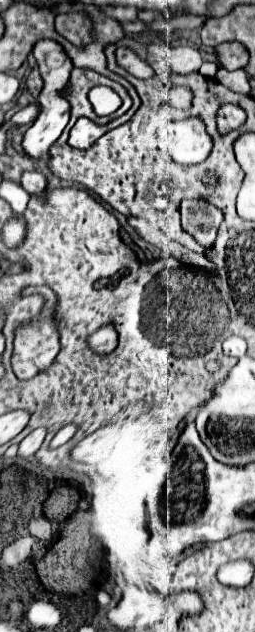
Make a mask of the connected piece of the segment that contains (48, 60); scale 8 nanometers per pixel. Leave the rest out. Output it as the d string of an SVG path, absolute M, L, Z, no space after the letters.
M49 39L39 41L39 43L33 47L33 55L35 55L35 59L37 59L39 75L41 75L41 79L43 79L43 91L41 91L41 95L39 95L39 103L41 103L43 109L41 109L39 117L35 119L35 123L31 125L31 129L25 133L25 139L23 139L21 149L23 149L29 157L43 157L43 155L47 155L49 147L59 139L59 135L63 133L65 125L69 123L71 105L69 105L65 93L69 91L69 75L71 75L73 63L71 63L71 59L67 57L67 53L63 51L63 47L61 47L57 41L49 41Z

